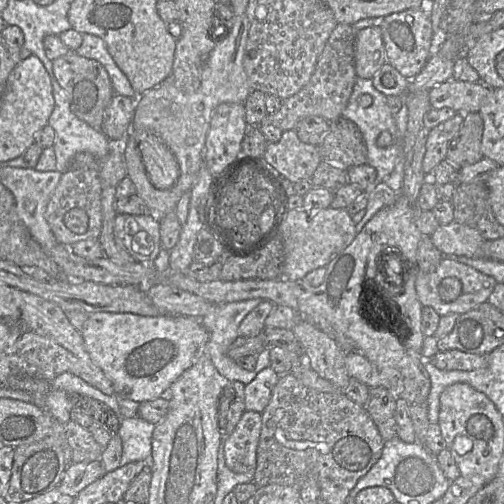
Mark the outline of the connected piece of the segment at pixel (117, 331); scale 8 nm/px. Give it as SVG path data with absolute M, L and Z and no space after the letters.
M95 312L88 315L80 333L90 358L112 381L117 397L138 403L165 396L173 382L204 351L208 342L208 332L200 319L182 315L142 316L133 313Z

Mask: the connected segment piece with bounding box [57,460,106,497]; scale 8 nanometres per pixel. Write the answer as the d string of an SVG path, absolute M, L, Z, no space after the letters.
M100 460L70 463L65 469L57 489L62 494L76 497L81 490L102 477L105 473Z

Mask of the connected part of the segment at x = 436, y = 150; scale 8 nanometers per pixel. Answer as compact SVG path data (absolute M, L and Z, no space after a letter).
M456 114L430 130L422 162L422 168L426 175L430 176L434 168L445 160L448 145L459 131L463 122L463 115Z

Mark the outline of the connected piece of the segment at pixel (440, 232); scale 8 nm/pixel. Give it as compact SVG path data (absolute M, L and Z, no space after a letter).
M453 221L440 224L430 235L433 244L444 255L484 257L482 245L486 241L478 230Z

